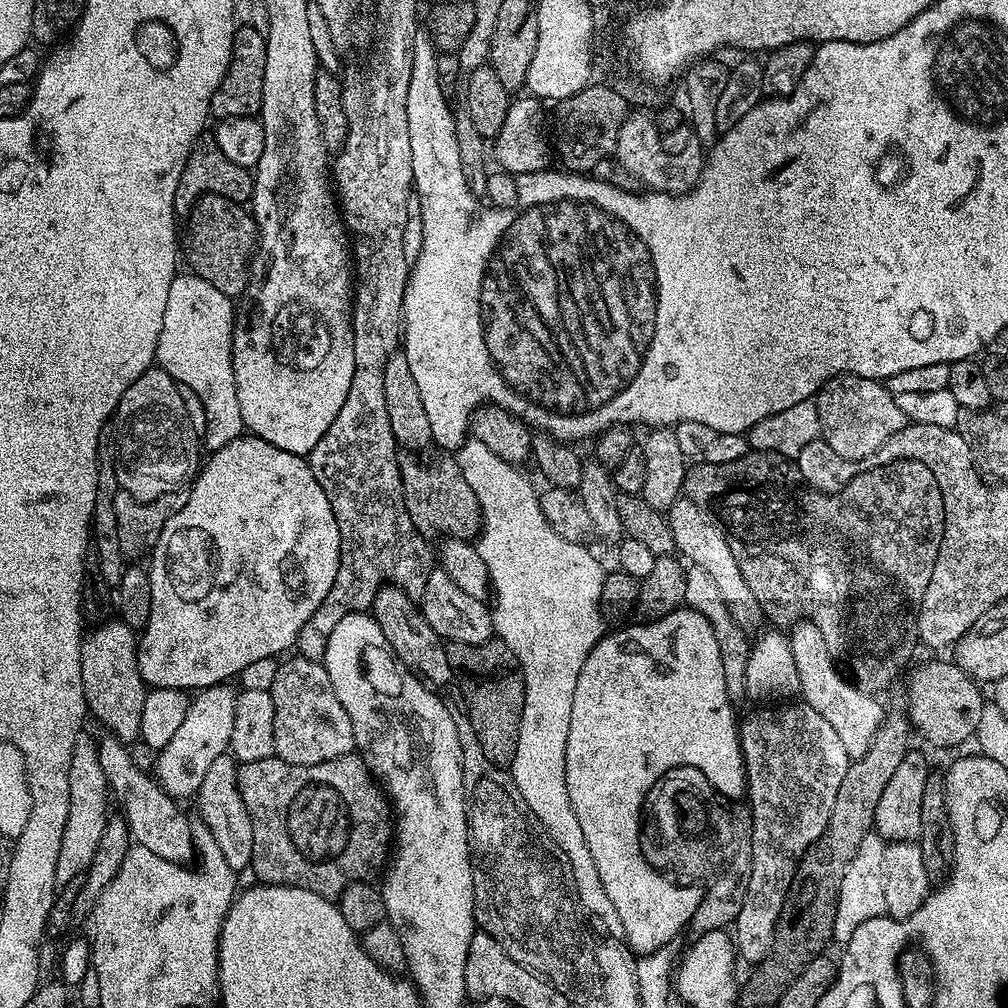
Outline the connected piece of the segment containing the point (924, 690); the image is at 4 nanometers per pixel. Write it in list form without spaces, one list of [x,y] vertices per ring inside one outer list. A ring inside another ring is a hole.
[[[932,660],[921,668],[914,668],[911,669],[912,677],[908,680],[908,708],[906,707],[906,715],[911,727],[915,731],[917,728],[930,743],[937,744],[940,748],[952,748],[963,740],[971,741],[976,735],[978,720],[986,703],[985,693],[984,696],[980,693],[981,685],[970,679],[954,662],[943,664],[940,660]]]

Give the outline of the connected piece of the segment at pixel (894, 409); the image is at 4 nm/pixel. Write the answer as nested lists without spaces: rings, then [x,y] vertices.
[[[841,374],[830,378],[830,382],[820,385],[820,391],[814,399],[822,439],[830,446],[830,450],[834,450],[834,454],[847,460],[861,460],[874,454],[874,450],[878,450],[909,423],[887,387],[881,381],[865,376]]]

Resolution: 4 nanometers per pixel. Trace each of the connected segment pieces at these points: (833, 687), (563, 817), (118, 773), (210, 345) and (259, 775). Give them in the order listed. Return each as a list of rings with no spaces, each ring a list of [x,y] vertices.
[[[796,622],[790,633],[790,641],[794,656],[794,663],[798,670],[798,682],[800,683],[799,695],[803,703],[810,705],[838,734],[842,746],[846,749],[849,758],[855,758],[866,754],[870,746],[872,736],[880,728],[880,721],[884,719],[885,709],[880,709],[880,704],[875,695],[859,692],[852,681],[845,678],[840,669],[836,667],[830,650],[822,638],[822,632],[818,626],[807,622]]]
[[[475,438],[465,439],[455,449],[454,456],[456,467],[460,469],[462,478],[466,478],[466,486],[474,490],[480,503],[482,523],[475,546],[482,562],[486,562],[494,600],[496,596],[496,605],[493,603],[490,608],[492,626],[498,639],[514,650],[517,665],[524,676],[524,709],[518,730],[518,746],[510,765],[512,777],[522,798],[526,798],[526,806],[530,806],[542,822],[558,850],[570,858],[576,898],[581,909],[585,913],[593,912],[610,931],[623,933],[622,918],[618,918],[618,910],[614,910],[614,902],[610,902],[606,886],[602,886],[602,878],[598,878],[598,866],[594,866],[590,846],[586,846],[586,834],[582,834],[582,825],[578,823],[578,814],[574,814],[574,806],[570,806],[570,794],[566,790],[566,734],[570,734],[570,706],[574,706],[574,686],[578,686],[578,674],[582,674],[582,666],[590,650],[594,650],[602,635],[600,595],[606,568],[588,553],[585,545],[566,542],[566,538],[549,526],[540,505],[538,488],[528,481],[523,467],[506,462],[494,454],[486,442]]]
[[[104,734],[104,737],[99,737],[96,745],[98,752],[98,762],[102,764],[102,774],[106,776],[106,782],[109,789],[120,799],[120,808],[122,819],[128,825],[128,831],[131,839],[135,843],[146,846],[146,850],[150,850],[150,854],[158,854],[158,858],[169,860],[175,864],[187,865],[191,856],[194,856],[194,845],[192,842],[192,824],[190,820],[184,817],[184,812],[179,808],[177,801],[169,796],[159,783],[151,775],[147,776],[142,769],[136,765],[136,760],[127,752],[125,741],[120,740],[117,736],[111,734]]]
[[[177,274],[170,282],[170,298],[166,298],[166,315],[162,318],[162,334],[158,334],[158,346],[156,347],[155,363],[166,374],[170,374],[170,378],[174,378],[180,387],[194,390],[195,397],[202,402],[205,411],[206,422],[205,430],[202,433],[202,444],[209,453],[216,452],[222,446],[226,446],[230,442],[234,442],[245,431],[242,422],[242,406],[238,406],[238,388],[234,386],[234,366],[232,365],[232,329],[234,327],[234,311],[232,312],[233,297],[222,294],[222,290],[218,290],[215,286],[210,286],[210,282],[206,282],[206,278],[195,274]]]
[[[273,755],[258,762],[240,764],[236,777],[238,794],[242,794],[242,802],[246,802],[254,830],[250,872],[257,876],[260,884],[282,884],[286,888],[301,888],[336,898],[348,884],[356,880],[371,881],[376,868],[385,867],[394,836],[390,827],[390,804],[359,755],[340,756],[314,766],[288,764]]]

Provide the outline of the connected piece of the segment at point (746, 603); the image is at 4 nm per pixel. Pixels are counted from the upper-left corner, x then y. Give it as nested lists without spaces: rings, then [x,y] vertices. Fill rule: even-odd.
[[[681,498],[668,507],[666,515],[670,534],[674,534],[676,552],[689,565],[706,570],[706,574],[714,578],[714,583],[718,585],[718,590],[722,594],[722,600],[726,602],[738,626],[742,626],[746,633],[755,633],[755,628],[760,624],[762,606],[758,598],[754,598],[754,590],[750,590],[746,578],[742,578],[742,570],[738,570],[738,558],[734,558],[734,550],[730,550],[730,542],[726,542],[726,534],[713,514],[695,504],[693,500]]]

